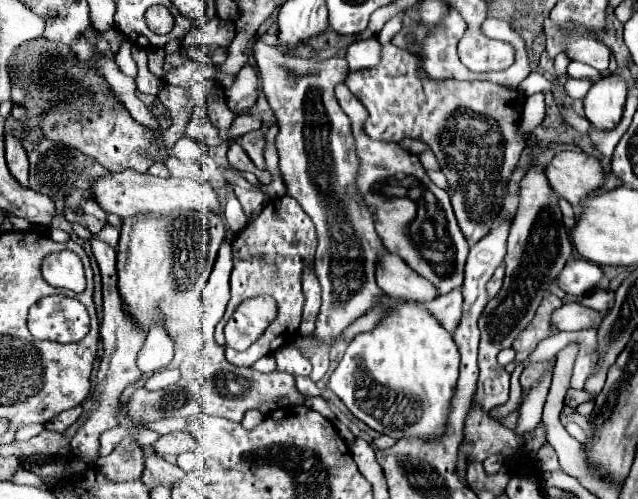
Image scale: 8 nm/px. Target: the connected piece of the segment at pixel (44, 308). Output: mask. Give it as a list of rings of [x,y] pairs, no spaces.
[[[53,294],[29,308],[27,326],[37,340],[67,344],[81,340],[89,332],[89,314],[77,298]]]

